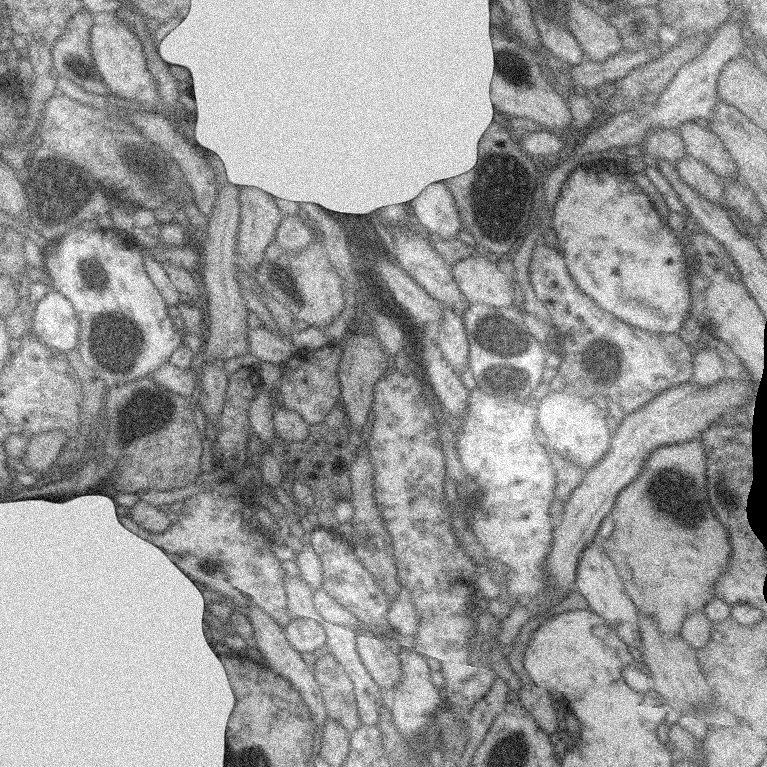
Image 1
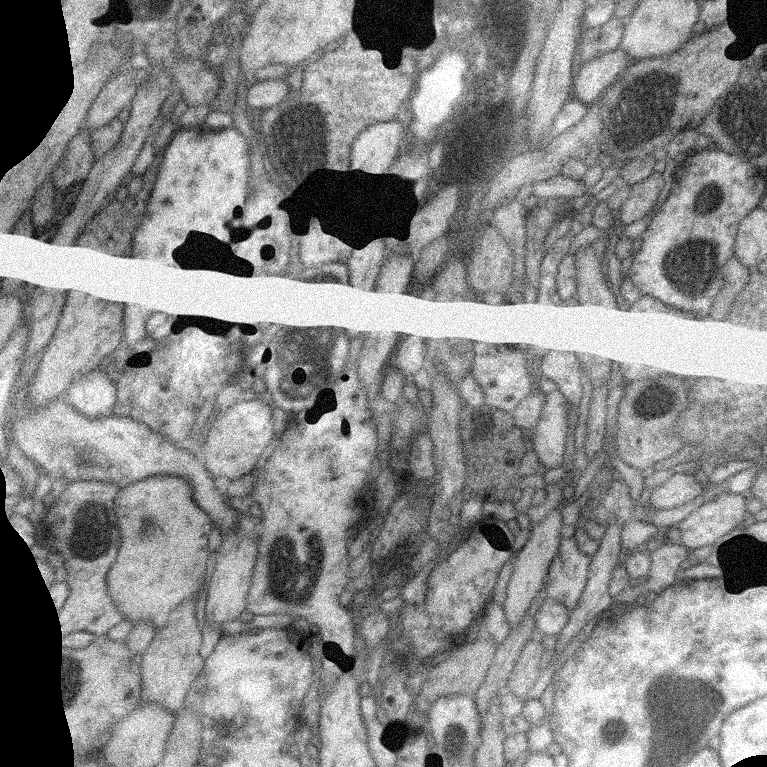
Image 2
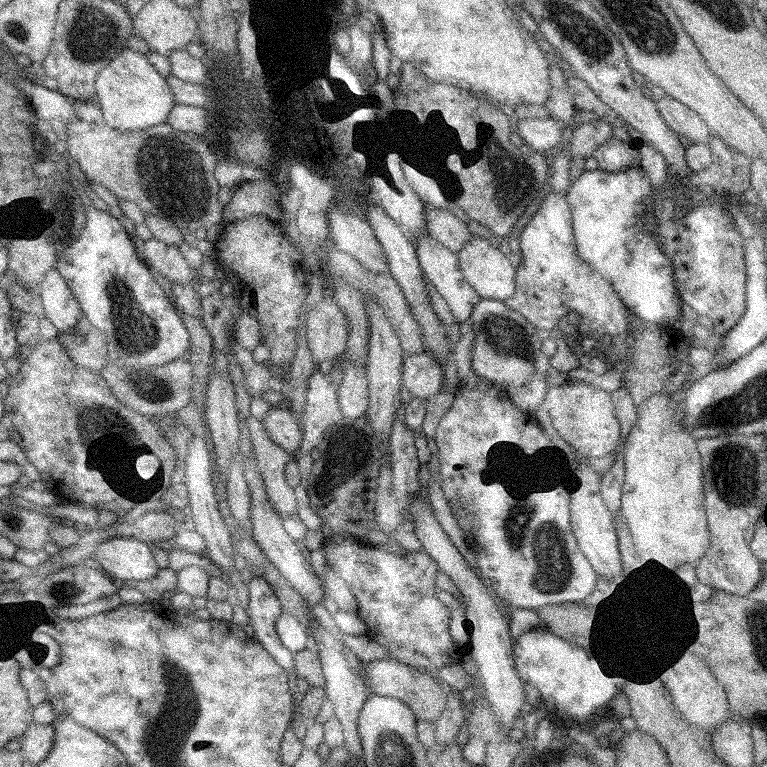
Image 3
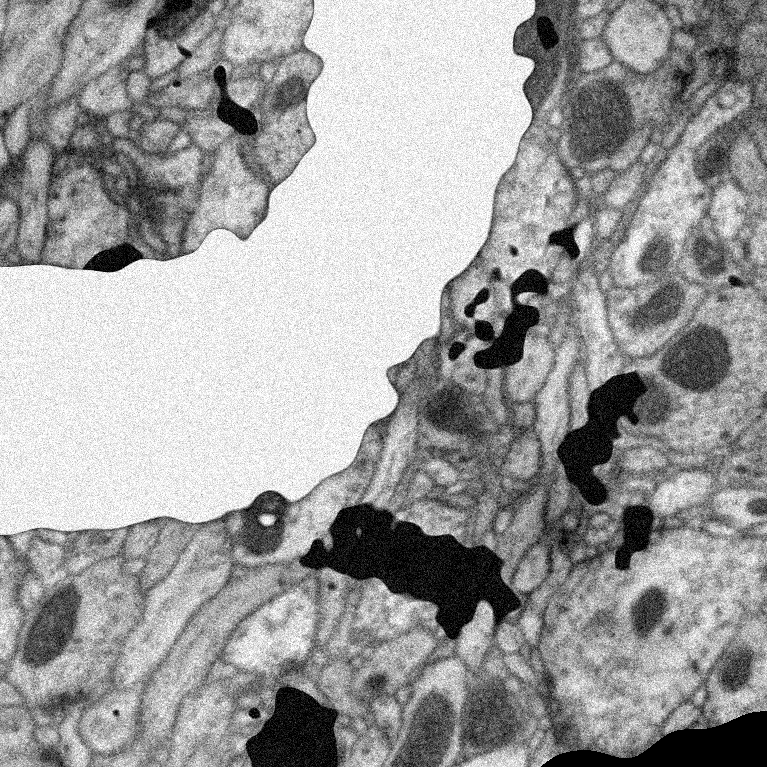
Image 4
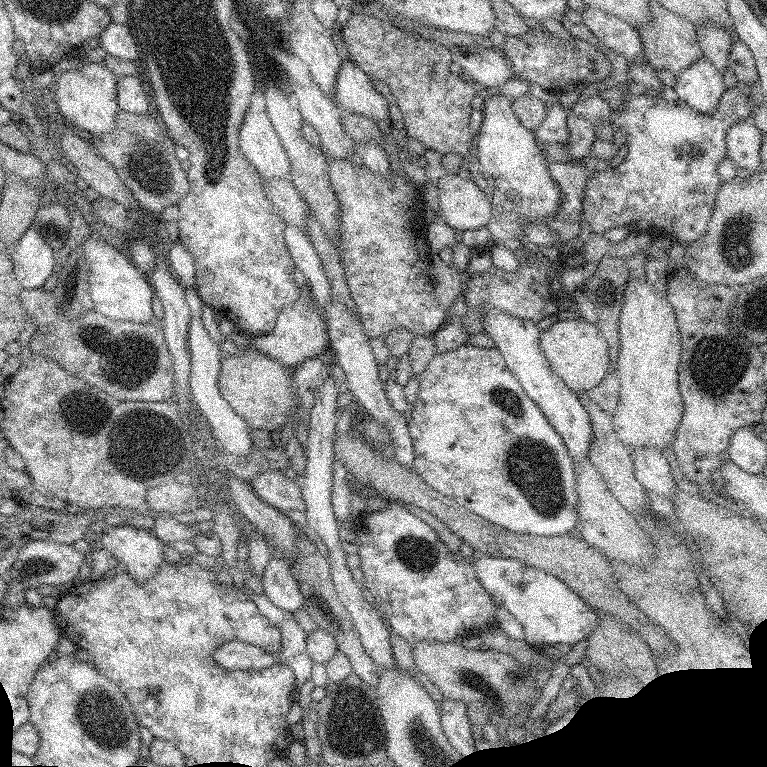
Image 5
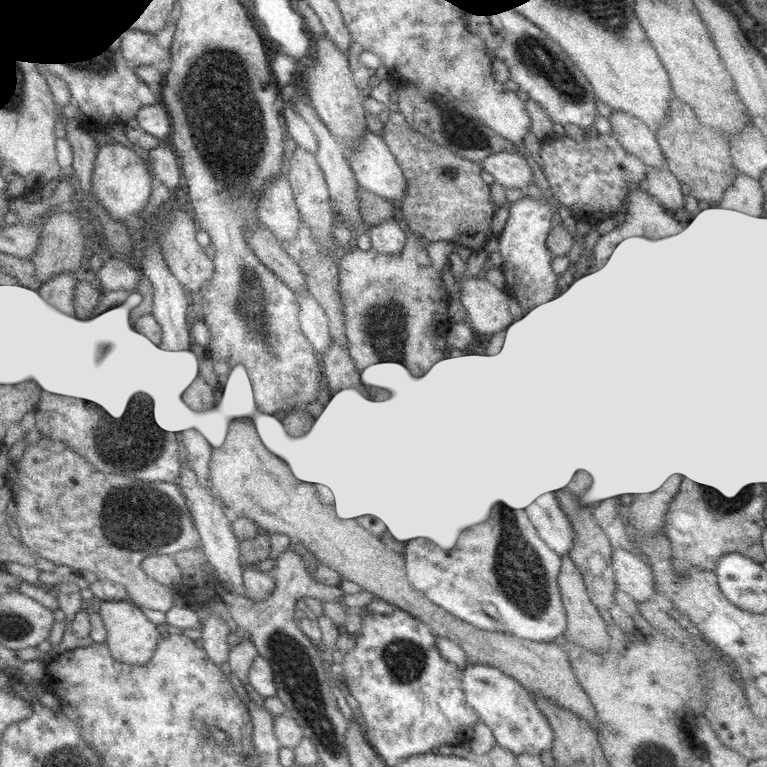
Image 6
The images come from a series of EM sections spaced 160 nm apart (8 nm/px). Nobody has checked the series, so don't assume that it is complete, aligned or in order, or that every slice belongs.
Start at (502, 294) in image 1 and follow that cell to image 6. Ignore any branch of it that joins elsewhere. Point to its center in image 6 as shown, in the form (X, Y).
(488, 308)

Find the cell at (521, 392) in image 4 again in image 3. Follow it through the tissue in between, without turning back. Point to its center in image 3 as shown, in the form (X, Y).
(281, 427)

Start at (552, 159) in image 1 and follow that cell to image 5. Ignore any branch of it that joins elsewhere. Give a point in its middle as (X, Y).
(488, 68)

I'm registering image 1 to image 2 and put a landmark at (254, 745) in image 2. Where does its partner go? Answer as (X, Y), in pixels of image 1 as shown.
(610, 737)

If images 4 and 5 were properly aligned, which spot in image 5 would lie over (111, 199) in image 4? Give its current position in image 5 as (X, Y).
(640, 153)

